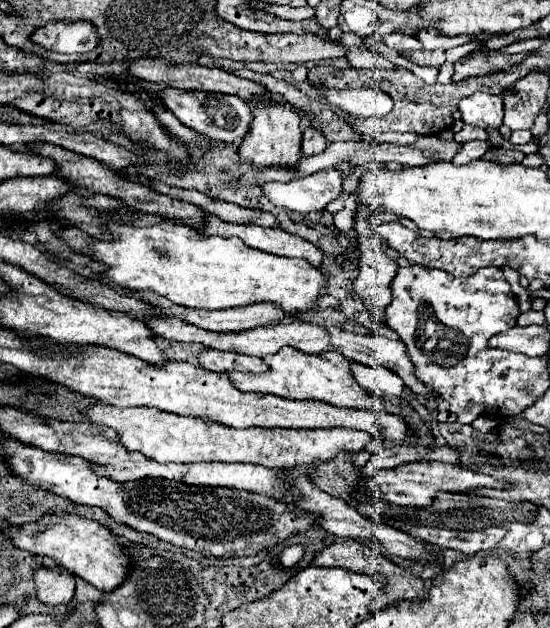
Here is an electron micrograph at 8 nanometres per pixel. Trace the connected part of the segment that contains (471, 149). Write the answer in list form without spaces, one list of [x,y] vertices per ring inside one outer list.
[[[469,141],[469,143],[463,143],[461,149],[455,153],[455,157],[451,159],[451,163],[453,165],[467,165],[467,163],[471,163],[475,159],[481,159],[487,149],[489,149],[487,141]]]

